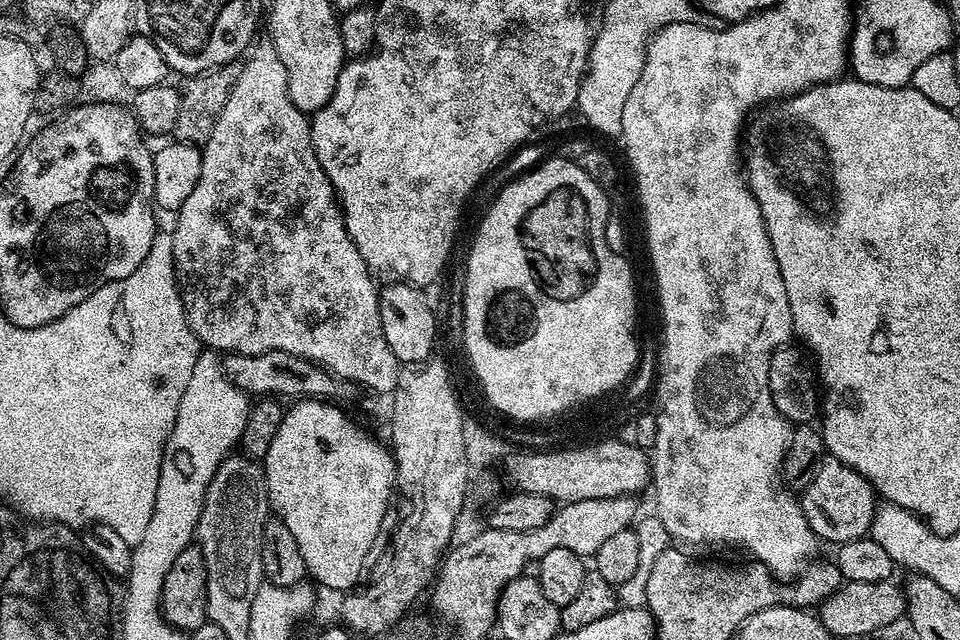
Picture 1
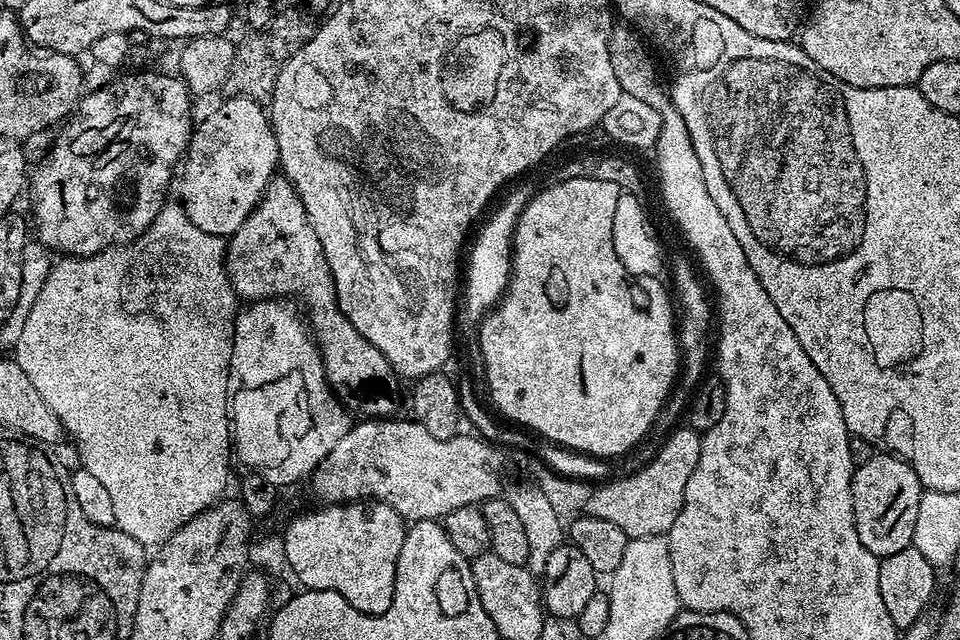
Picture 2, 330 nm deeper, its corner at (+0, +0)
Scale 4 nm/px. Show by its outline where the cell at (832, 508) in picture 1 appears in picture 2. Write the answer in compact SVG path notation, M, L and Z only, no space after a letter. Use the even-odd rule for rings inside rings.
M873 454L866 463L855 465L852 474L852 505L854 506L858 538L862 538L862 546L866 546L866 550L870 550L877 558L898 554L898 550L913 547L912 539L918 517L918 502L921 491L922 485L918 474L914 474L912 467L908 465L908 461L899 455Z

